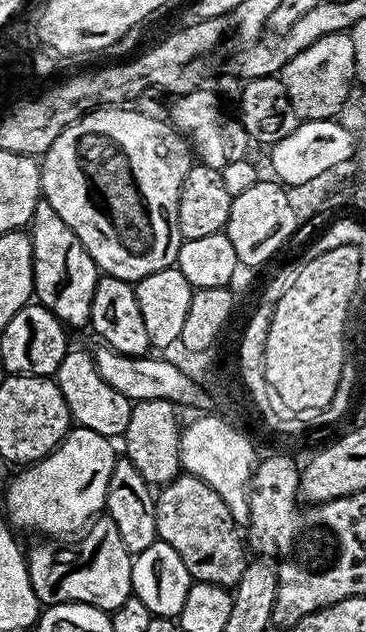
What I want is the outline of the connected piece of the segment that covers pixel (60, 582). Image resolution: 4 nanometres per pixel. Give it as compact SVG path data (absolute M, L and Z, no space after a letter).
M107 515L98 516L81 539L78 549L71 550L58 561L49 561L49 553L45 549L28 550L31 587L42 606L66 605L78 601L80 605L93 605L104 613L112 614L114 609L123 607L123 603L127 603L127 599L133 596L133 557L127 547L123 547L119 527L115 527Z

